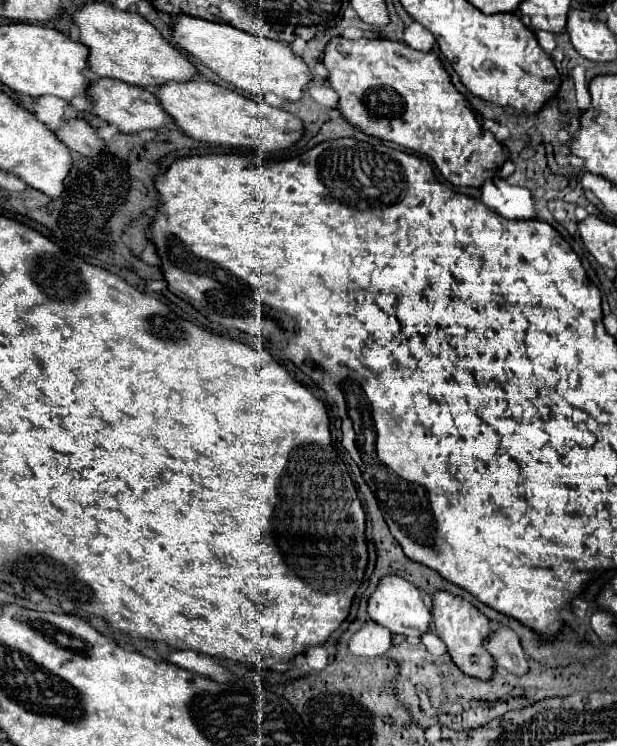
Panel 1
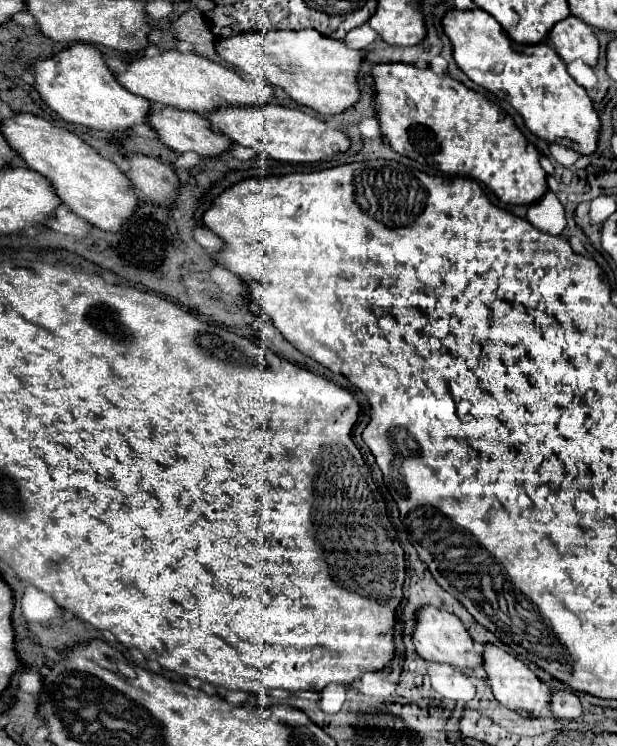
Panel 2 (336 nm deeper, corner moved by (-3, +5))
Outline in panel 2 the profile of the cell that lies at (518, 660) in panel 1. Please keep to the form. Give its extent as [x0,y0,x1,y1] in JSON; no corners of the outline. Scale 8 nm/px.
[550,689,582,719]

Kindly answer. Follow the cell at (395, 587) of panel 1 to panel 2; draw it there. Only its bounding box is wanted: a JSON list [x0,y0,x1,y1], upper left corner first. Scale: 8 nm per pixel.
[412,607,482,669]

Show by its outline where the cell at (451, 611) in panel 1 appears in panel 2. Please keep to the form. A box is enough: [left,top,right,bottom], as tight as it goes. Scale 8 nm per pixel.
[484,643,550,717]

